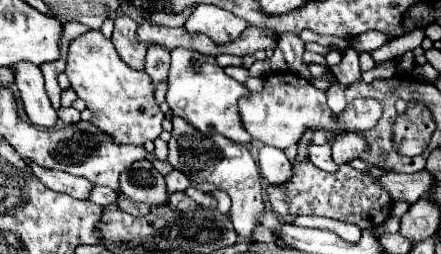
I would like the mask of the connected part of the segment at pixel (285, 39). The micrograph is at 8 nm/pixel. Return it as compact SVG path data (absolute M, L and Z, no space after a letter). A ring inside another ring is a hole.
M280 34L278 48L282 50L284 60L286 60L290 72L296 72L296 74L304 76L306 80L312 80L310 70L308 70L308 66L306 66L304 60L302 60L302 54L304 54L304 42L300 40L300 36L296 36L296 34Z

